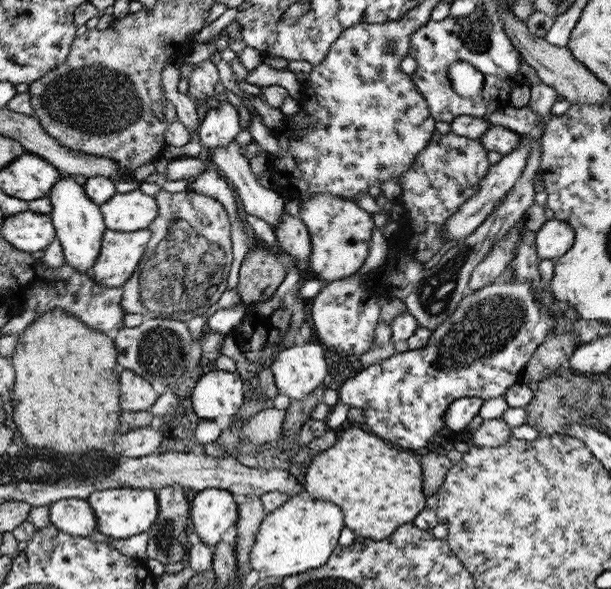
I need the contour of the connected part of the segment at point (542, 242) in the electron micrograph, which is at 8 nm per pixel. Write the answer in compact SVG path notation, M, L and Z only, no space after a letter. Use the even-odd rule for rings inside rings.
M547 220L536 236L537 256L542 260L557 260L564 256L576 241L575 231L562 220Z

